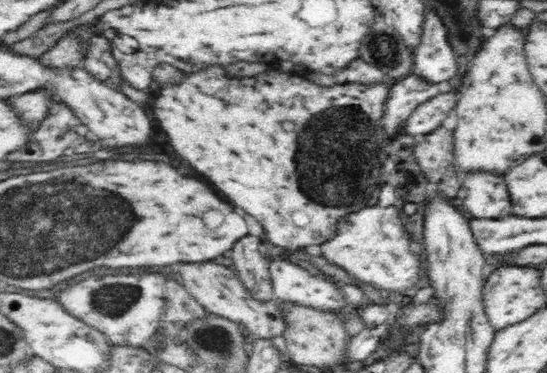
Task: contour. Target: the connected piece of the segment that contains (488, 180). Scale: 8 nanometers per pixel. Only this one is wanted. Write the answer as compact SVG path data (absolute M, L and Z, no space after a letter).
M474 172L462 178L464 208L474 218L504 218L512 214L510 196L502 176Z

